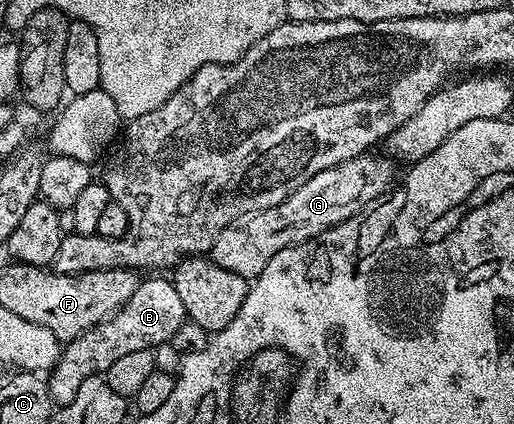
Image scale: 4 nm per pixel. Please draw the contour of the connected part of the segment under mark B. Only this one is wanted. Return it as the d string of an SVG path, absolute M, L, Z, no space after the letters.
M164 276L145 277L138 288L134 288L134 296L130 296L130 300L126 300L118 312L71 339L61 349L59 360L46 378L53 403L57 407L70 404L78 387L85 380L104 375L114 360L130 352L155 351L165 345L174 332L184 326L187 316L186 308L182 308L182 299L178 297L178 288L174 288L171 280Z

